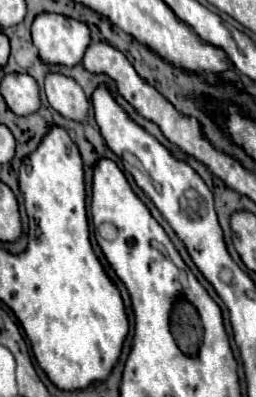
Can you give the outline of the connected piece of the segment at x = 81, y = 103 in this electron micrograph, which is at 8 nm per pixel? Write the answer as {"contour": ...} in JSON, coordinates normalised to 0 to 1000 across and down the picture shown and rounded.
{"contour":[[[203,184],[180,194],[180,244],[211,280],[281,305],[336,305],[352,280],[352,254],[328,239],[320,219],[250,189]]]}

